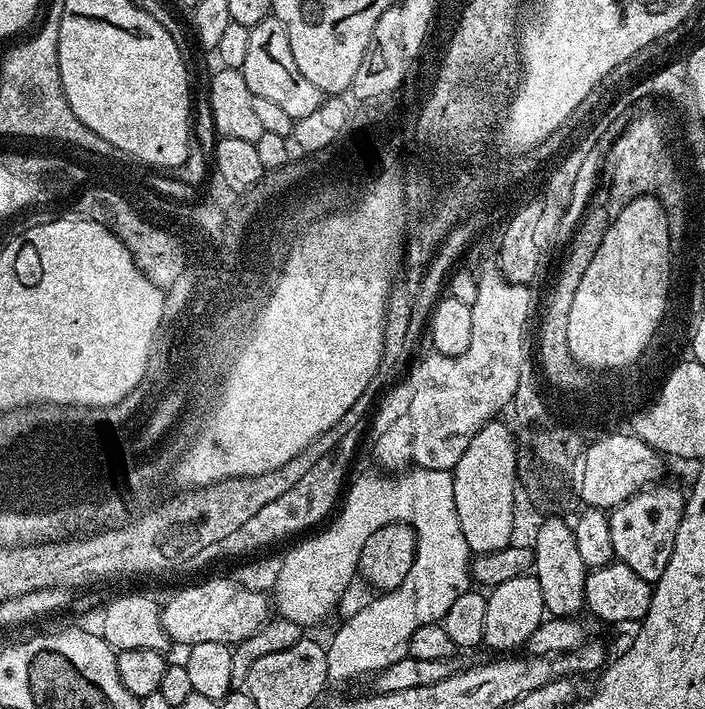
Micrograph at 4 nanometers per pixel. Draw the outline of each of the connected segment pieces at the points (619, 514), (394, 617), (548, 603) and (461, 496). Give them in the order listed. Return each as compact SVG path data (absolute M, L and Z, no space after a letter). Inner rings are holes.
M649 486L637 490L626 502L608 512L610 542L614 544L614 557L619 563L630 566L638 578L654 582L662 573L674 554L674 538L684 513L685 493L672 488Z
M410 566L410 574L402 578L400 585L389 592L379 593L360 606L356 612L344 620L345 624L332 636L328 649L328 679L344 680L359 672L375 674L381 668L394 666L402 658L409 656L410 637L414 634L412 619L418 614L418 597L421 593L421 579L416 576L416 568Z
M549 515L541 519L536 532L536 544L531 545L531 571L542 590L545 613L552 618L576 618L585 611L584 587L589 568L578 555L578 545L574 543L572 524L563 515ZM567 521L567 522L566 522Z
M493 418L477 430L474 438L470 438L466 446L466 454L462 454L455 468L451 469L454 482L454 506L458 510L458 526L462 526L462 535L465 536L469 553L472 554L502 550L514 540L512 531L516 528L516 496L518 498L517 441L514 439L513 429L508 429L506 425L499 424L500 422L499 419Z

